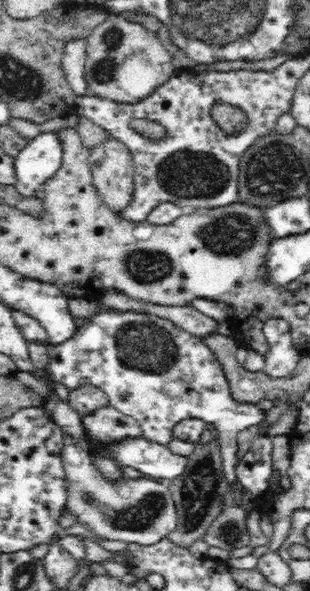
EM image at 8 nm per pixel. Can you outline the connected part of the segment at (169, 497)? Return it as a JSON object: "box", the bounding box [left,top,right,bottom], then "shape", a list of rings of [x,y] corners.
{"box":[63,432,178,547],"shape":[[[64,432],[63,461],[68,478],[67,511],[74,513],[100,537],[144,547],[169,537],[177,528],[178,508],[168,483],[148,478],[108,484],[91,463],[86,447],[73,433]]]}

